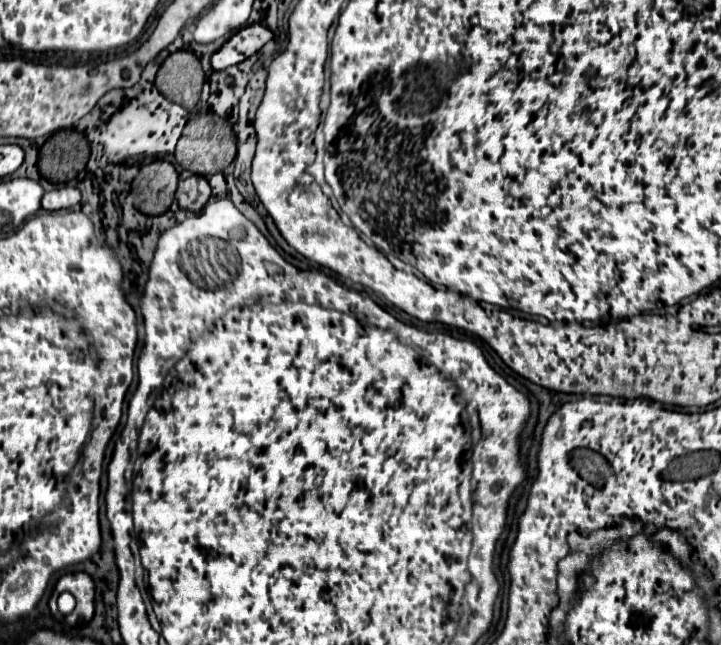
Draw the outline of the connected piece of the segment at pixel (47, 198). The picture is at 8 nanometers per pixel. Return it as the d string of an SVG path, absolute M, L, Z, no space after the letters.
M60 186L44 194L42 198L42 208L46 210L64 210L72 208L74 204L80 202L80 190L74 186Z

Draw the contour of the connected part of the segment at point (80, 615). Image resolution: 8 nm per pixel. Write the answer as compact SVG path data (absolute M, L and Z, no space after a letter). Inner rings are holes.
M78 572L78 574L66 574L62 576L49 599L49 608L52 616L68 626L78 626L84 622L90 622L94 616L94 584L88 574ZM62 592L70 592L76 598L76 608L70 616L62 618L58 614L57 598Z

